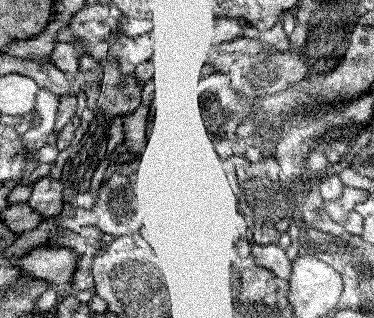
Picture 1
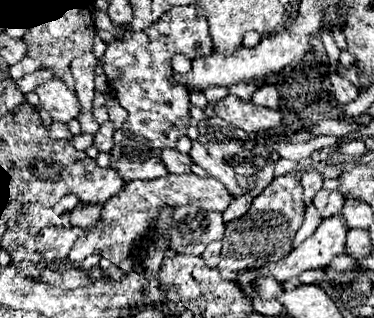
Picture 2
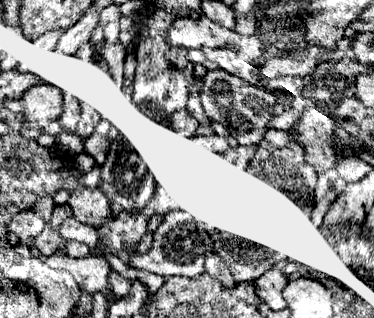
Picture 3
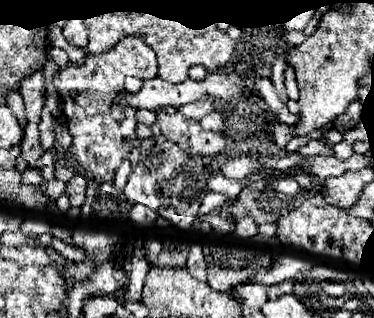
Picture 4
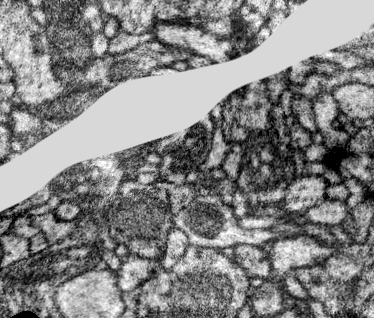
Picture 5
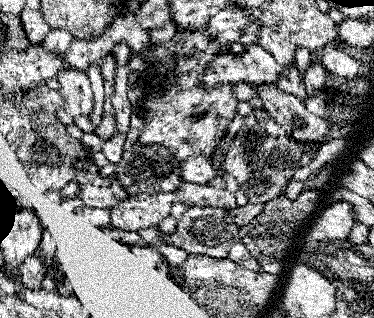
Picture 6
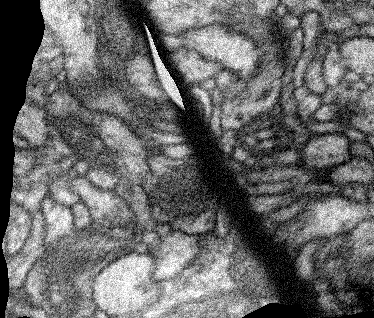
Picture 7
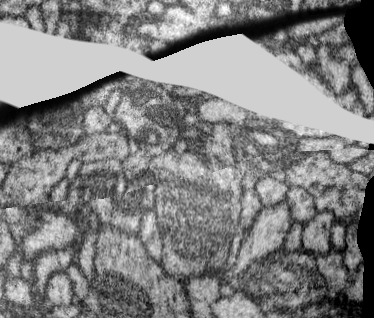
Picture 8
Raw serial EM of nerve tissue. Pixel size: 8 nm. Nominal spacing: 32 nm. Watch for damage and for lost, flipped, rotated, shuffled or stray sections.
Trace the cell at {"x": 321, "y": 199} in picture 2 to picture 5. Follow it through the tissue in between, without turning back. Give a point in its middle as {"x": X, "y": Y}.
{"x": 66, "y": 211}

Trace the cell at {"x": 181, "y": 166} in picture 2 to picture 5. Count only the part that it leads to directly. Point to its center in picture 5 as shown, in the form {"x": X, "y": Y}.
{"x": 232, "y": 165}

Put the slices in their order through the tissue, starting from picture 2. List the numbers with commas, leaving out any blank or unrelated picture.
2, 4, 8, 6, 3, 7, 5, 1

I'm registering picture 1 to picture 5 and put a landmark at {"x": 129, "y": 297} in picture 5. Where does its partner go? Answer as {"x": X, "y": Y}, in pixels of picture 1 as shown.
{"x": 283, "y": 286}

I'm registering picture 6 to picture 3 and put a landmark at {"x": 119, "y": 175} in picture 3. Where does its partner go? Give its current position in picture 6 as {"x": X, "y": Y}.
{"x": 133, "y": 173}

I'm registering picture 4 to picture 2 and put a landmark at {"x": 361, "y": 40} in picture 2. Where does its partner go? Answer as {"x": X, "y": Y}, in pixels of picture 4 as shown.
{"x": 314, "y": 94}

